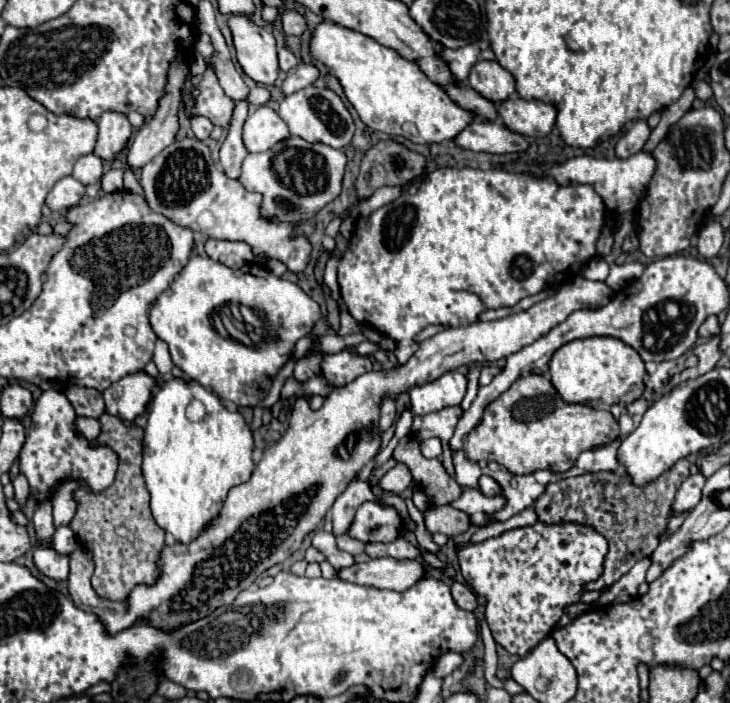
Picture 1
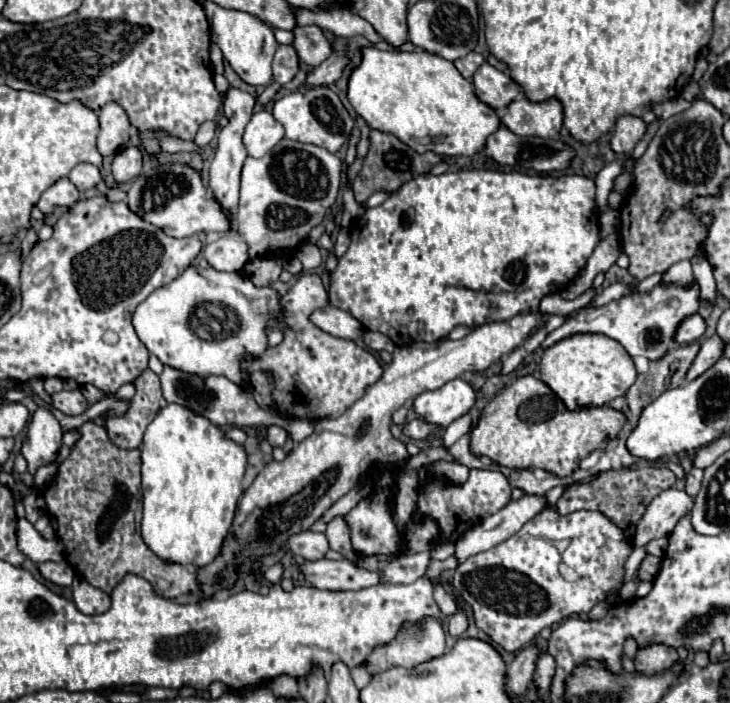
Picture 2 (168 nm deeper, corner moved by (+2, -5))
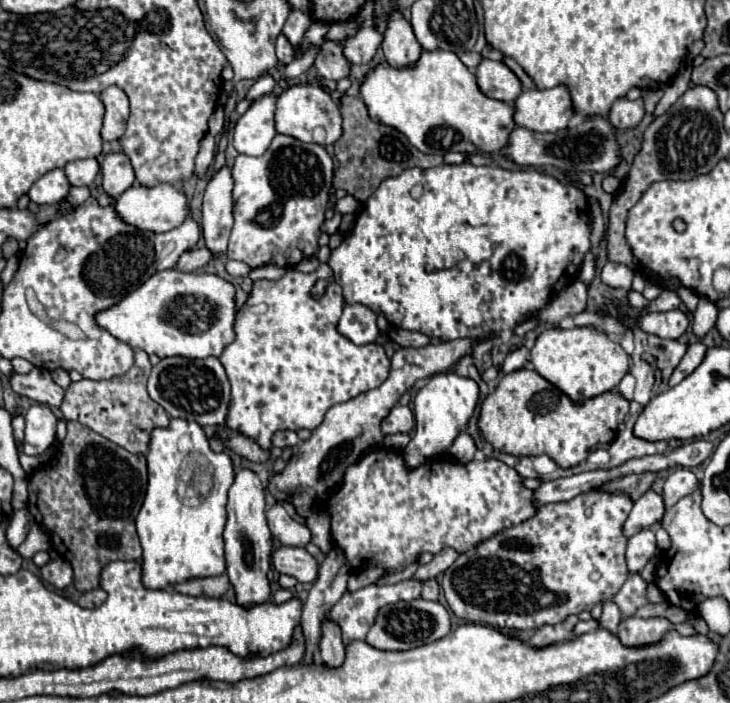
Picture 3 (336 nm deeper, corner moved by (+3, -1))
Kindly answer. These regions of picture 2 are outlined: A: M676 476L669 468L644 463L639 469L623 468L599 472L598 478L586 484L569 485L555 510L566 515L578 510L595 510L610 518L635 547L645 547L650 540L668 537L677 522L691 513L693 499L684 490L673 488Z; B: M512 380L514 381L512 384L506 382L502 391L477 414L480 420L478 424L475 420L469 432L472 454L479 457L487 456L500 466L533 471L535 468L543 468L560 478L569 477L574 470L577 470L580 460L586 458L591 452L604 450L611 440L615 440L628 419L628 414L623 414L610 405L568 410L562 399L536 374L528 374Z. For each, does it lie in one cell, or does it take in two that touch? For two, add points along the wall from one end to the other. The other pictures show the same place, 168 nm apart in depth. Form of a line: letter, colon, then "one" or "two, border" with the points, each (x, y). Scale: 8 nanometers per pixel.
A: two, border (671, 487), (664, 489), (645, 507), (635, 524), (631, 538), (632, 542)
B: one

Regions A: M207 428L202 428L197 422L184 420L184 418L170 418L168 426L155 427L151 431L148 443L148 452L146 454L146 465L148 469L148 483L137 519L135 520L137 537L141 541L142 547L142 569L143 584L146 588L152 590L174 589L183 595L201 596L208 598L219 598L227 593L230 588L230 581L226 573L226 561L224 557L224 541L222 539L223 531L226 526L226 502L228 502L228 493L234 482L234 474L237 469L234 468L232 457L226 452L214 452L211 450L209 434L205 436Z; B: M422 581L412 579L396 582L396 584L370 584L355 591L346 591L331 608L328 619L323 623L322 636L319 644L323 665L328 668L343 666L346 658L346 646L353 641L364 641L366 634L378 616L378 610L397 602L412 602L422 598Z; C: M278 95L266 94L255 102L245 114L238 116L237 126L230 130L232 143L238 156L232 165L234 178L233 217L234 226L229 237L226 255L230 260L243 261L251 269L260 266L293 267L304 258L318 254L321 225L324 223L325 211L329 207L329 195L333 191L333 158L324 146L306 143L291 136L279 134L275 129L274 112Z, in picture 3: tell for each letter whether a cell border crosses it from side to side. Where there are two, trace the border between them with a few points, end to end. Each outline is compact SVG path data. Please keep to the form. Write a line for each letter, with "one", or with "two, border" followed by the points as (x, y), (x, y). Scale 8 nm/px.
A: two, border (225, 573), (192, 577), (185, 581), (177, 582), (172, 588)
B: two, border (327, 619), (334, 621), (338, 625), (341, 641), (345, 647)
C: two, border (277, 132), (260, 155), (238, 154)

